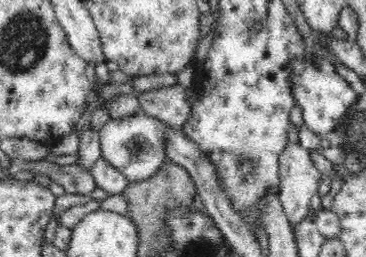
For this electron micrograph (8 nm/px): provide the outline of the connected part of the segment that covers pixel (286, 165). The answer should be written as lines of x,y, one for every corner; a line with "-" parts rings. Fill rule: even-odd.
288,142
279,157
279,198
282,208
289,217
290,225
294,228
304,217
309,216
310,199
318,192
320,172
316,169
311,151
302,147
299,143

